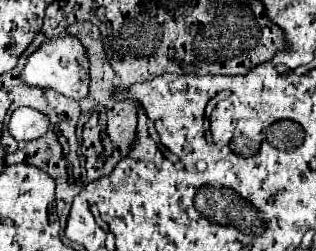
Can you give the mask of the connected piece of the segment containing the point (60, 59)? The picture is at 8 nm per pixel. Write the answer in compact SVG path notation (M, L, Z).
M62 35L52 41L46 41L26 63L22 71L22 79L26 83L36 83L40 87L52 87L54 91L70 97L70 99L84 99L90 87L90 73L88 73L88 59L84 55L82 43L72 35Z

